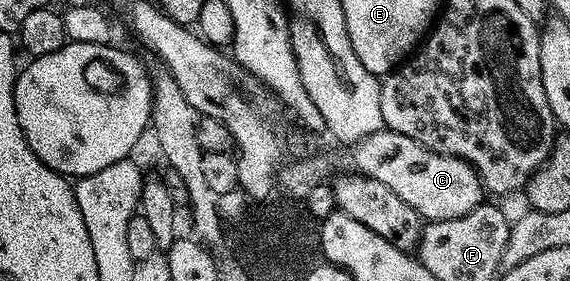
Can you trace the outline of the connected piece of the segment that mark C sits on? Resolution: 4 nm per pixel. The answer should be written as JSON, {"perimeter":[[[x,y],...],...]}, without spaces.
{"perimeter":[[[381,129],[372,136],[363,138],[351,150],[355,169],[368,177],[380,180],[392,188],[404,204],[408,204],[423,219],[439,222],[459,218],[483,205],[484,187],[478,171],[451,154],[441,154],[424,148],[416,140],[398,134],[395,130]]]}

